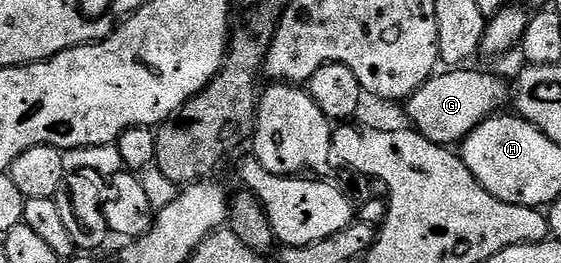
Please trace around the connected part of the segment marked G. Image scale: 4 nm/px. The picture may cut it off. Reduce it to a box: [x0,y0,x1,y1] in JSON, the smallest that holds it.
[407,67,510,146]

